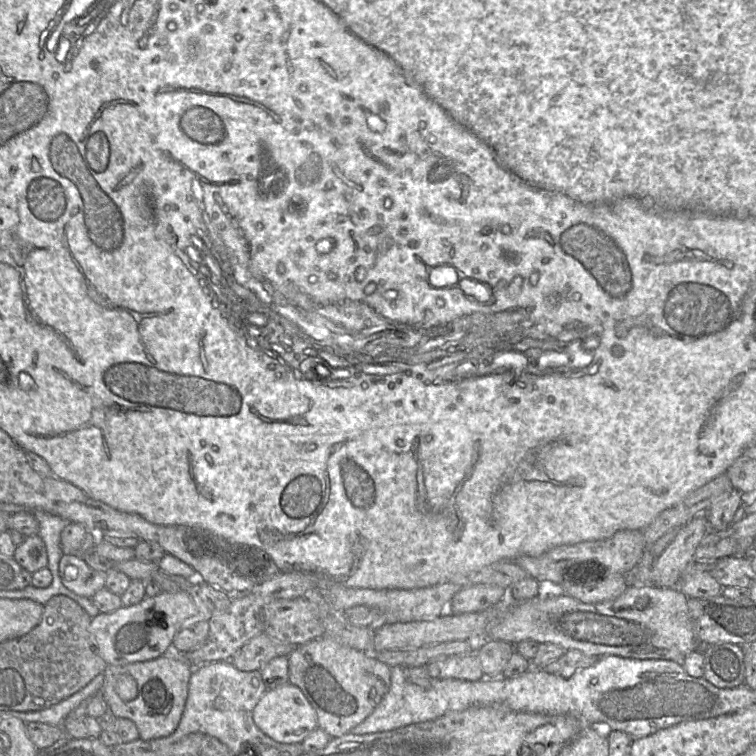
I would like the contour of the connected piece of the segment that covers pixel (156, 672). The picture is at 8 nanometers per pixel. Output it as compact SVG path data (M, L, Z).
M174 650L148 661L107 665L101 695L117 718L128 718L135 723L139 738L149 741L165 737L172 734L180 722L192 671L187 657Z

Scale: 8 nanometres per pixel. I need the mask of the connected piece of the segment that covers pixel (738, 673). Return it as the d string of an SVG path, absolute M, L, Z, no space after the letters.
M730 643L703 645L703 677L718 688L735 688L745 684L742 646Z

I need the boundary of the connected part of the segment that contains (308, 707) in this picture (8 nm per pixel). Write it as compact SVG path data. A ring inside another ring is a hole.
M287 682L274 689L268 689L253 709L256 726L267 736L280 743L302 743L306 736L317 727L315 709L301 689Z

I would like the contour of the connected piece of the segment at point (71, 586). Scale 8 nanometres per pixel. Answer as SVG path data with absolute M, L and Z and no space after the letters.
M63 555L59 561L62 584L75 594L91 599L105 587L107 574L87 565L80 555Z

